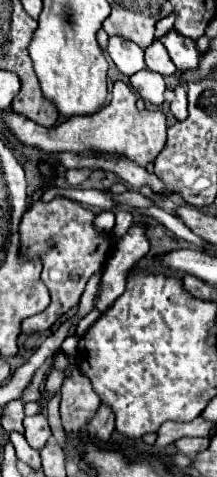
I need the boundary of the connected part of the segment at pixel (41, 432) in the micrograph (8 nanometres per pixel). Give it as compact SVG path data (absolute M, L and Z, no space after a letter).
M45 414L27 416L23 420L23 426L25 426L25 438L27 438L27 442L29 442L31 448L41 450L49 442L51 430L49 430L49 422L47 422Z

